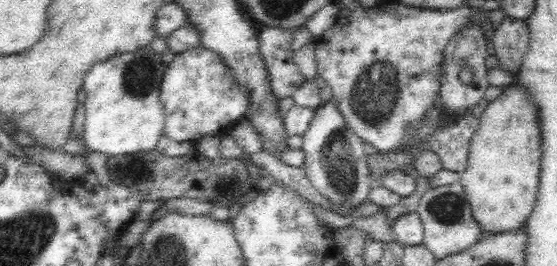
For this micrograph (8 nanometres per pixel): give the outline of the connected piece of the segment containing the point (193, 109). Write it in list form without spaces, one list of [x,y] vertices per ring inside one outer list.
[[[202,46],[175,54],[163,72],[159,99],[165,114],[164,134],[176,142],[200,139],[207,134],[220,135],[244,118],[248,93],[234,80],[226,63]]]

